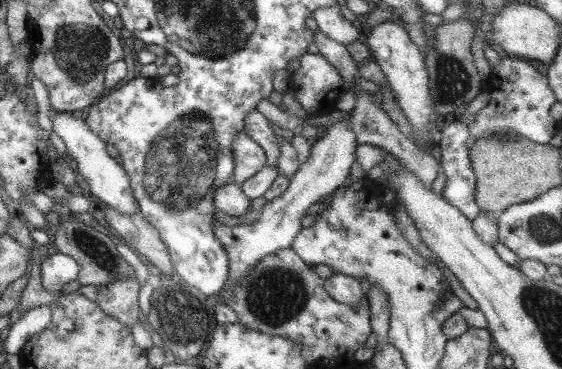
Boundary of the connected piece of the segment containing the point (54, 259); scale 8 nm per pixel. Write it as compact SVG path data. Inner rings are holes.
M52 253L41 262L40 277L43 289L47 293L60 291L61 285L77 278L79 265L72 257L62 253Z

